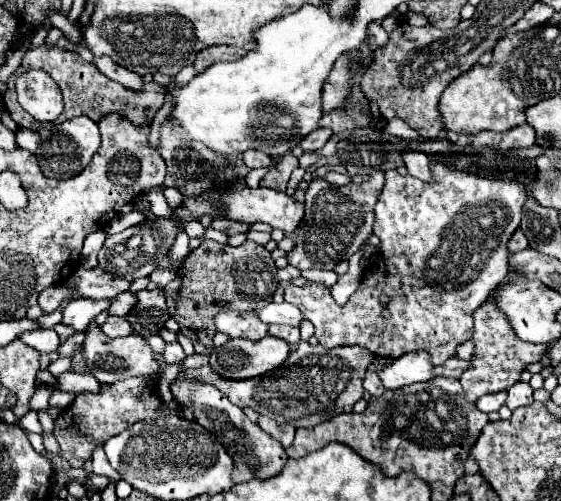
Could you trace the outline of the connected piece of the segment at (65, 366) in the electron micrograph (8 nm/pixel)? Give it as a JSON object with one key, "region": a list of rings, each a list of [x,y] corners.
{"region":[[[71,357],[59,358],[51,363],[50,366],[48,366],[50,374],[52,374],[52,376],[60,376],[60,374],[64,374],[64,372],[72,372],[71,359]]]}

